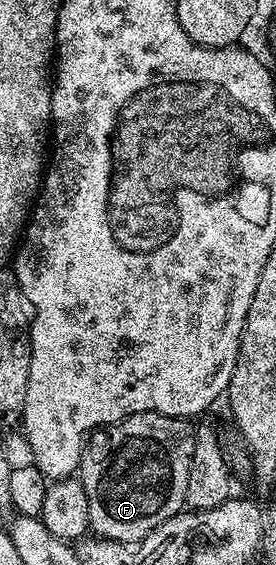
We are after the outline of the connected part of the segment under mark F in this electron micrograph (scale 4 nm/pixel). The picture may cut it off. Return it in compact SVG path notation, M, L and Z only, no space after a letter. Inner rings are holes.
M136 413L89 434L79 476L91 507L89 528L106 541L142 541L155 527L185 509L194 426L184 417Z

